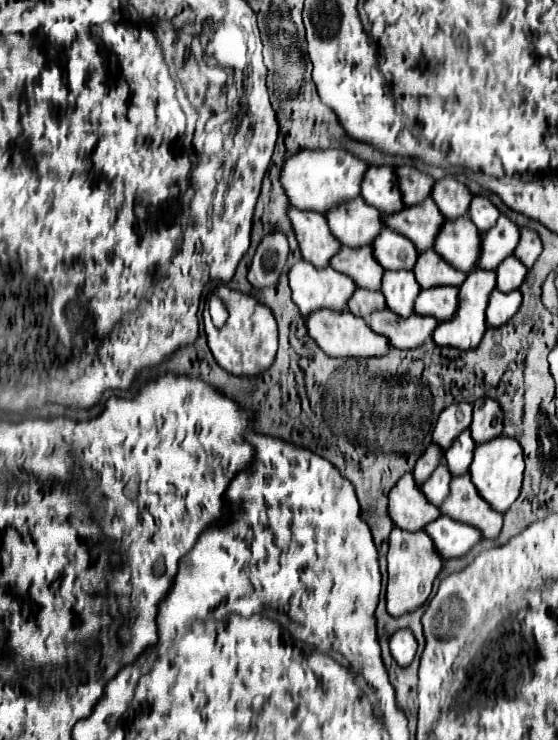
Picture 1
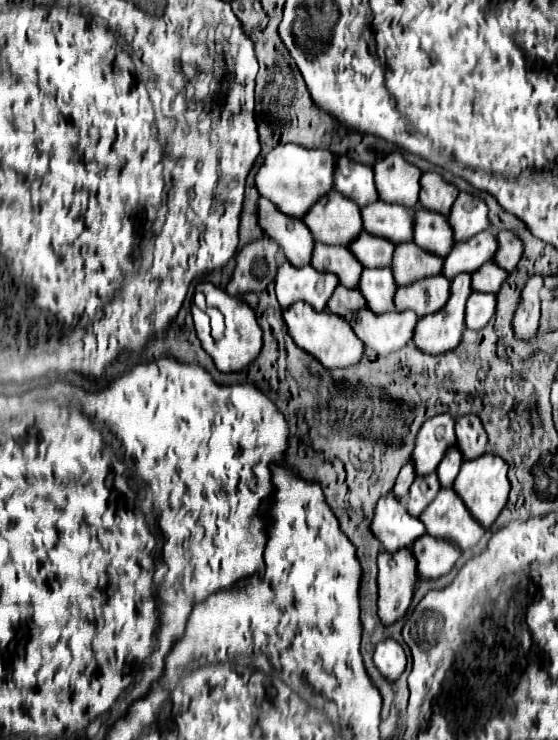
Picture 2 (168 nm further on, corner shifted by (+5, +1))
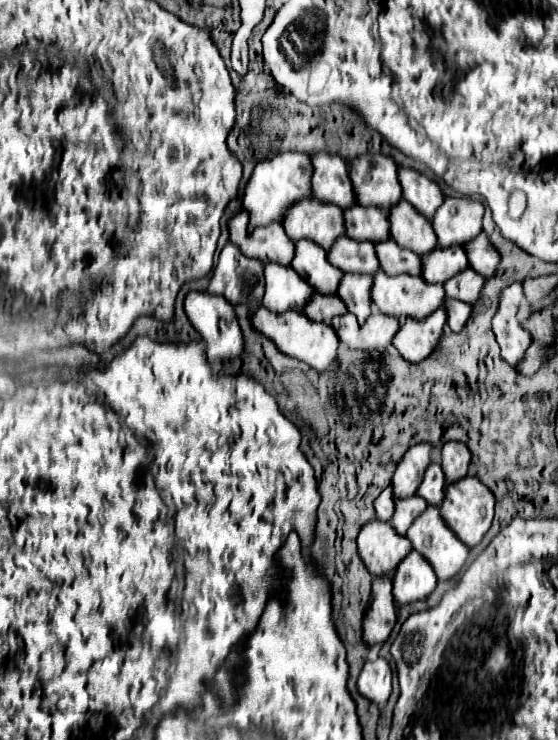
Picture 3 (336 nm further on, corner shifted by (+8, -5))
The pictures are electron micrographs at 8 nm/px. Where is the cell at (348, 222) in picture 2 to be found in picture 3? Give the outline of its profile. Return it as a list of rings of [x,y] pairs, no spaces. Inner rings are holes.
[[[302,198],[294,202],[282,216],[282,226],[288,238],[314,236],[312,242],[330,250],[332,242],[344,234],[344,216],[338,206]]]

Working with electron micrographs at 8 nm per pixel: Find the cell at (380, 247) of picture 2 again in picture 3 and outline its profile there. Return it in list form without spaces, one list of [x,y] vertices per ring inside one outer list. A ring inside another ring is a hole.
[[[340,236],[328,250],[328,262],[344,272],[374,274],[380,266],[376,262],[372,242],[352,242],[348,236]]]

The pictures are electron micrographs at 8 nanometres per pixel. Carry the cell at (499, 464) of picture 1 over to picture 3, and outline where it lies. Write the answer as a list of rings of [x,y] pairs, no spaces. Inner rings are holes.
[[[466,476],[460,482],[454,482],[452,486],[446,488],[446,496],[440,504],[440,516],[444,518],[444,524],[456,534],[456,538],[464,546],[474,548],[488,532],[492,516],[494,516],[492,492],[484,484],[480,484],[476,476]]]

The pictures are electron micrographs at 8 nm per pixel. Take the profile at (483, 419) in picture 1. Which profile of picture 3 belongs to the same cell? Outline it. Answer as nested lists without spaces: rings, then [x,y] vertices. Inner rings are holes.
[[[446,442],[442,446],[442,470],[446,478],[446,486],[458,482],[468,474],[470,466],[470,452],[460,442]]]

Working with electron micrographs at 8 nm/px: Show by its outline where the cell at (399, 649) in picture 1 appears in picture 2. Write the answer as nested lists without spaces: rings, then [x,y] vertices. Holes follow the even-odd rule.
[[[385,638],[379,642],[379,646],[375,648],[373,660],[375,660],[375,666],[379,668],[379,672],[391,682],[403,674],[405,664],[407,664],[401,644],[393,638]]]

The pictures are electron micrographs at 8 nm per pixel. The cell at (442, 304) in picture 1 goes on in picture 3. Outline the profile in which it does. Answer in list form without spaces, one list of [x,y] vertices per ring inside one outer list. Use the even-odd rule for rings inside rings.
[[[378,270],[372,276],[372,288],[370,288],[370,298],[372,302],[380,308],[380,312],[396,316],[398,320],[402,318],[426,318],[434,310],[438,310],[444,302],[444,288],[442,284],[428,284],[420,276],[386,276],[382,270]]]

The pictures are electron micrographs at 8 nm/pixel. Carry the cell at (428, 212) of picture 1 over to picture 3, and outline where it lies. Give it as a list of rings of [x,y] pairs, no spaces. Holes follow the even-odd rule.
[[[350,206],[344,210],[346,236],[354,240],[380,242],[388,240],[388,218],[376,206]]]

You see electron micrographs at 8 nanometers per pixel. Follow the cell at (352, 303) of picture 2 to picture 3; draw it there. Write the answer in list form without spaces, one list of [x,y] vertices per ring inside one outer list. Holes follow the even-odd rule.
[[[314,292],[310,302],[304,306],[304,316],[312,318],[314,322],[330,322],[334,316],[346,314],[346,306],[344,302],[340,302],[340,298],[336,294],[320,294]]]

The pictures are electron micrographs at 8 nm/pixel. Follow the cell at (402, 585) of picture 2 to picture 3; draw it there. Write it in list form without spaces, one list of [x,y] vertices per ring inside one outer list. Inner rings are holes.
[[[376,578],[372,584],[372,602],[364,616],[364,644],[376,646],[388,640],[396,624],[396,604],[392,598],[390,578]]]

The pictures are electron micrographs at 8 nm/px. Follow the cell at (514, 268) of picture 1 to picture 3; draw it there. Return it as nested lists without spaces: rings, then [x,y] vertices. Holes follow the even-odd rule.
[[[464,268],[462,272],[458,272],[456,276],[444,282],[444,292],[446,292],[446,298],[456,298],[460,302],[472,304],[480,296],[484,282],[486,282],[484,276],[476,274],[472,268]]]

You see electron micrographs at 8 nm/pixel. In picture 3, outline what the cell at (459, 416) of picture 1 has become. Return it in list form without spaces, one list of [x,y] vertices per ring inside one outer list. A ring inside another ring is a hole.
[[[418,444],[404,454],[392,476],[392,494],[396,500],[410,498],[416,492],[416,484],[420,484],[420,478],[424,476],[424,470],[430,464],[430,450],[432,446]]]

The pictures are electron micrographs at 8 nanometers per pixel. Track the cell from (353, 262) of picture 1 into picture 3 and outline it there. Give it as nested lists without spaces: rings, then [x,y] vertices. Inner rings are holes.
[[[308,240],[296,242],[296,254],[290,266],[296,270],[296,274],[300,274],[300,278],[306,278],[306,282],[322,294],[336,294],[340,274],[344,274],[328,264],[326,252],[320,246]]]

